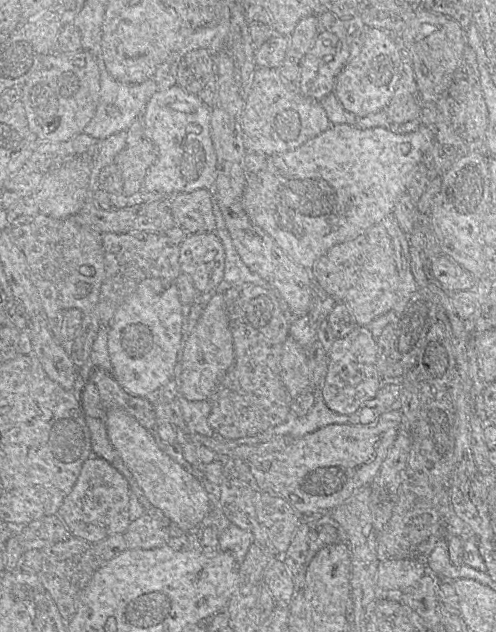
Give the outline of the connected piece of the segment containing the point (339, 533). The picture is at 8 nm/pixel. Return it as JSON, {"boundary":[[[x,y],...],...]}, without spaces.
{"boundary":[[[323,513],[315,518],[304,519],[310,526],[310,544],[308,561],[324,546],[337,543],[347,545],[348,537],[343,528],[332,519],[329,513]]]}

